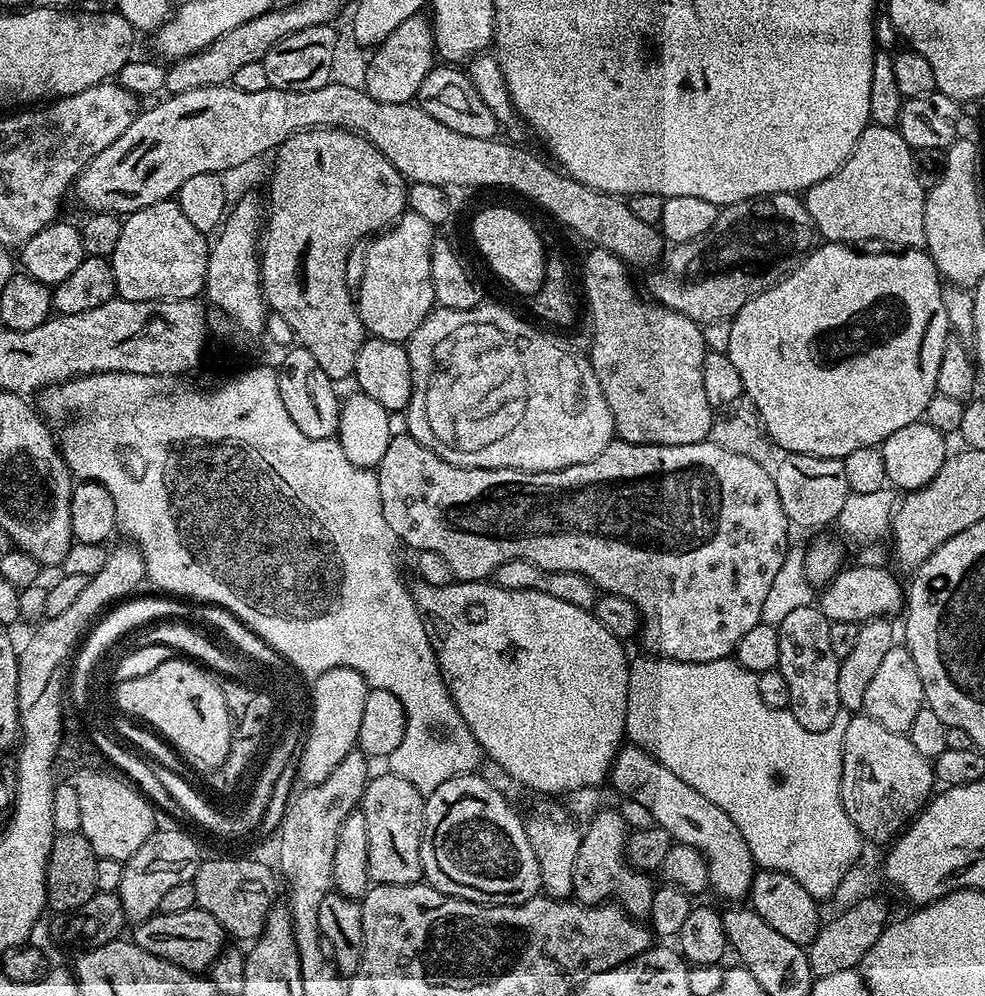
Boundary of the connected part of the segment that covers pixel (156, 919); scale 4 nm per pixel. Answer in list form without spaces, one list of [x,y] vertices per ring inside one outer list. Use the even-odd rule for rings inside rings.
[[[198,907],[186,910],[182,914],[155,915],[148,920],[141,920],[130,932],[132,943],[137,944],[155,956],[174,962],[188,972],[204,974],[211,969],[212,964],[225,951],[226,933],[213,916],[206,914]]]

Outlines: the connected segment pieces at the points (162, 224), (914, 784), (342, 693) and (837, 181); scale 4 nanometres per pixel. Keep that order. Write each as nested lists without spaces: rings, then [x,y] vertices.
[[[175,199],[154,202],[154,206],[127,213],[122,220],[122,234],[118,234],[118,246],[114,246],[114,254],[110,258],[114,270],[116,296],[134,302],[191,300],[199,297],[204,292],[209,247],[205,233],[198,231],[187,220],[186,214],[182,214],[182,206],[178,206]]]
[[[851,717],[844,735],[844,757],[840,797],[842,806],[865,841],[887,845],[896,839],[924,809],[934,789],[934,764],[918,750],[907,735],[878,726],[870,717]]]
[[[331,668],[315,677],[310,684],[310,727],[298,752],[300,776],[305,785],[322,782],[354,751],[358,744],[358,726],[362,726],[362,709],[370,689],[358,670]]]
[[[869,123],[867,128],[862,130],[862,134],[858,138],[858,142],[854,146],[854,150],[846,158],[846,162],[842,162],[842,166],[834,174],[830,174],[830,178],[822,178],[822,182],[818,182],[812,188],[807,189],[803,193],[802,199],[804,205],[808,207],[808,213],[812,219],[813,229],[817,233],[824,235],[823,239],[828,242],[837,244],[847,244],[849,246],[859,245],[859,240],[881,240],[881,245],[895,246],[900,250],[920,250],[924,248],[926,242],[926,222],[924,221],[924,198],[926,189],[920,180],[919,174],[916,172],[916,157],[914,150],[904,141],[902,134],[895,127],[887,128],[881,124]]]

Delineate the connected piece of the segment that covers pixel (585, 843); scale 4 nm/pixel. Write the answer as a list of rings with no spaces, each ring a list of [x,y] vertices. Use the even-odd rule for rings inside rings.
[[[616,810],[600,812],[589,822],[588,828],[586,824],[578,846],[578,859],[574,862],[572,896],[579,903],[593,906],[615,902],[629,916],[646,918],[650,914],[650,902],[654,902],[656,888],[649,873],[639,872],[628,863],[626,845],[629,835],[628,824]]]

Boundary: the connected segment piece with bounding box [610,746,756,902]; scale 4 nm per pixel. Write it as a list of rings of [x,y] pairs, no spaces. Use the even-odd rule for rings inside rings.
[[[624,746],[617,752],[612,760],[610,784],[621,792],[621,797],[650,810],[655,827],[666,830],[675,843],[689,844],[703,854],[708,867],[709,889],[728,900],[724,902],[740,902],[743,896],[745,899],[751,893],[756,863],[746,845],[746,838],[742,838],[742,830],[734,826],[734,818],[730,818],[722,806],[714,806],[710,798],[698,794],[694,786],[682,782],[678,774],[666,770],[662,762],[639,746]]]

